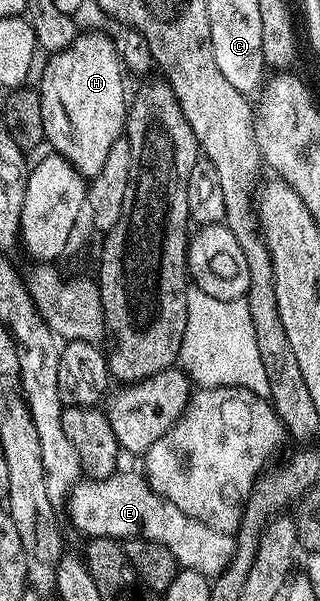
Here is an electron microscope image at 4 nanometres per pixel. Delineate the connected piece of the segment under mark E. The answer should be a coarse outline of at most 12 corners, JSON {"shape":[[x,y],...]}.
{"shape":[[139,471],[84,478],[68,516],[85,537],[162,542],[215,578],[235,535],[187,516]]}

